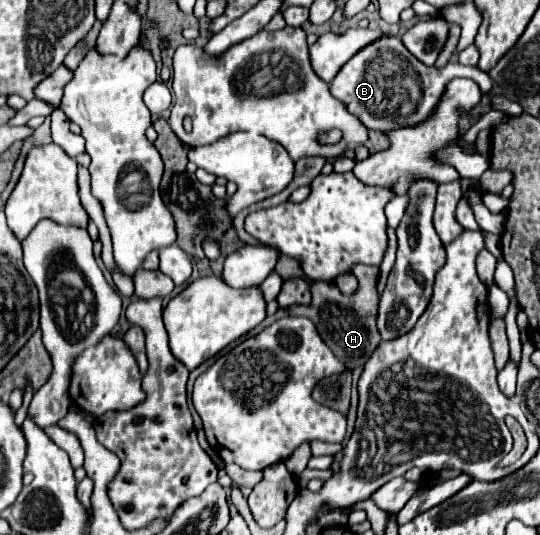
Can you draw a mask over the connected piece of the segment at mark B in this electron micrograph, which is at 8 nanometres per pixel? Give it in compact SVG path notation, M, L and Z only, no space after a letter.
M382 35L352 55L352 59L332 79L330 93L342 101L348 113L358 117L368 131L390 133L400 127L416 127L424 123L436 111L446 85L454 77L470 77L476 81L483 94L488 94L493 87L488 73L480 71L478 67L464 67L456 59L452 59L442 69L428 67L416 57L408 55L408 49L398 37Z

